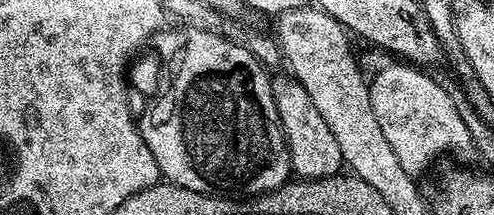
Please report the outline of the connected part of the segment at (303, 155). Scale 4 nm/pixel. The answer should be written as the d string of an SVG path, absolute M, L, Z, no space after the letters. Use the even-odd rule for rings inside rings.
M290 73L275 75L271 81L273 101L277 105L279 120L283 126L283 136L287 138L287 149L291 153L291 170L300 179L324 179L330 175L338 175L345 164L341 157L341 145L337 145L337 137L329 133L329 125L325 125L325 117L317 111L317 105L309 97L299 80Z

